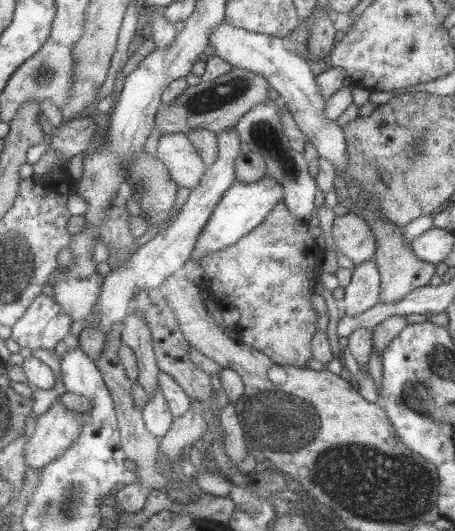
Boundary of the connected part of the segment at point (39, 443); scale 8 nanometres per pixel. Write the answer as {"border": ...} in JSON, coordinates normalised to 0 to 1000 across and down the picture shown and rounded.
{"border":[[[132,755],[79,783],[77,808],[53,844],[53,874],[66,881],[92,883],[101,874],[127,864],[174,823],[182,778],[165,778],[136,765]]]}

